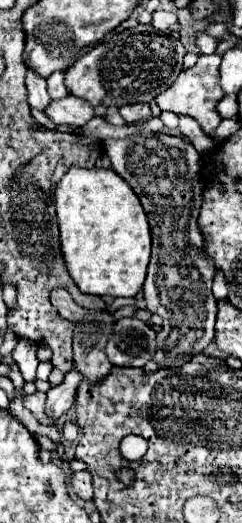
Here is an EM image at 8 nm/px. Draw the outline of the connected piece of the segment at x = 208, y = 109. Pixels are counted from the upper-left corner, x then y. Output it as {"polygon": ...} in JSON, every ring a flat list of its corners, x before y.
{"polygon":[[218,54,200,56,194,68,180,72,176,82,168,90,164,90,160,96,156,96,156,104,160,110,168,110,168,112,174,112,178,116,194,118,200,124,200,128,204,130,204,134,214,140,216,146,220,146,224,142,222,138,214,136,214,130,218,128,218,124,222,120,222,116,216,110,216,104,224,98,224,92,220,88,220,74,218,74,220,62,222,62,222,56,218,56]]}

